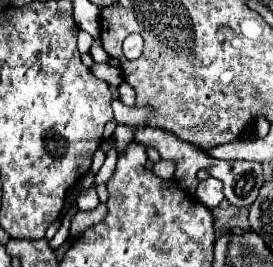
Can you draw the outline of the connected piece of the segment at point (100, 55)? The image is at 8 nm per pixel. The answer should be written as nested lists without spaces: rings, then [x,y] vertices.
[[[100,38],[94,40],[94,44],[92,44],[92,48],[90,48],[90,56],[92,56],[94,62],[108,62],[110,56],[108,56],[106,50],[102,48],[102,40],[100,40]]]

